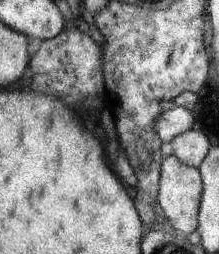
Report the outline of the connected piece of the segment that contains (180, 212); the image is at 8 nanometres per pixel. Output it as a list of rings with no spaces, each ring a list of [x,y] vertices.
[[[174,155],[161,158],[155,202],[164,212],[170,226],[184,237],[194,237],[201,197],[201,176],[197,168],[182,164]]]

